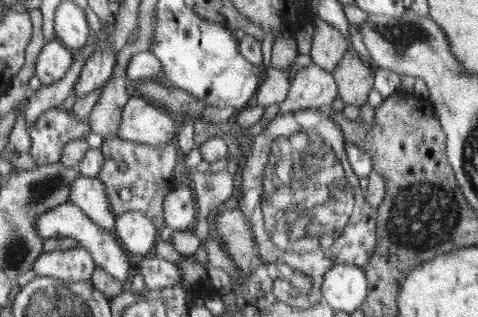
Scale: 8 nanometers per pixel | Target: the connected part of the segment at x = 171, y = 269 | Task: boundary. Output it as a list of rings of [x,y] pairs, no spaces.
[[[143,257],[137,261],[136,274],[141,274],[147,290],[174,287],[179,281],[178,268],[173,262],[156,257]]]

